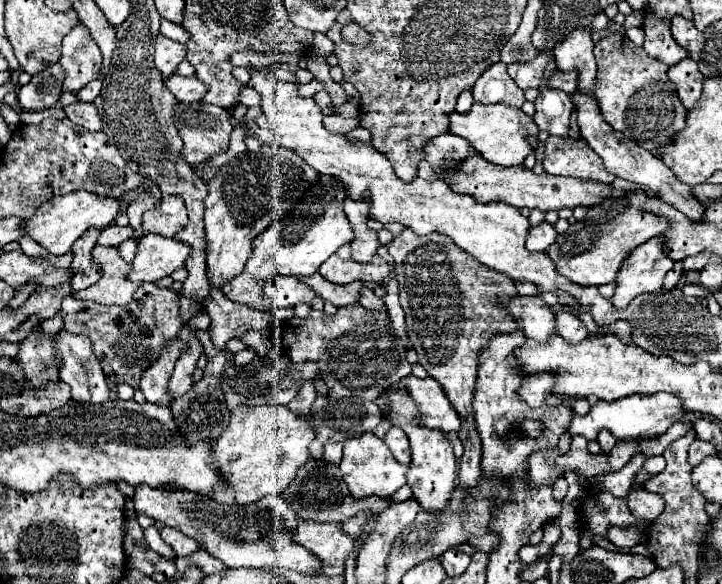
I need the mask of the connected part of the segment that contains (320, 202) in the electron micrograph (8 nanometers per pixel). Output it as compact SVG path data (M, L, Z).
M327 175L319 177L319 183L313 183L307 193L303 193L303 199L299 201L299 215L293 215L291 219L283 219L279 223L271 223L261 235L255 237L253 253L249 261L245 263L245 271L229 281L221 291L237 303L249 305L259 311L268 311L270 301L261 291L259 279L269 279L273 275L313 275L321 263L331 257L341 245L351 243L353 229L349 225L349 219L345 217L343 203L345 203L347 191L335 183L335 179L327 179Z

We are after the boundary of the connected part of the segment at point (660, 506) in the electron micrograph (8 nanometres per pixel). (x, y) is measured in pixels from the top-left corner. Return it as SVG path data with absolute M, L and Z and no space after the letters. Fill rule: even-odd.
M639 489L631 491L629 507L637 519L653 522L664 511L665 501L660 495Z

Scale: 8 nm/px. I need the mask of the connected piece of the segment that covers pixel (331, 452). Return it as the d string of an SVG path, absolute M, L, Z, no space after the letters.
M327 443L325 447L323 447L323 459L327 461L327 463L333 463L333 465L339 465L342 459L342 446L340 443Z

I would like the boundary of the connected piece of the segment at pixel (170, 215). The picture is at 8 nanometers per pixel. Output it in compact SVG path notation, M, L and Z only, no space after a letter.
M165 195L151 211L143 215L143 233L159 233L163 237L173 237L187 225L187 209L183 199L175 195Z

